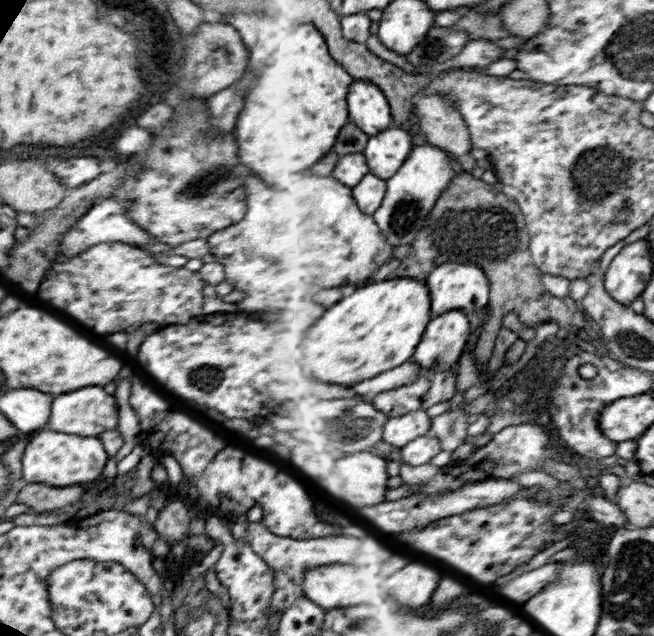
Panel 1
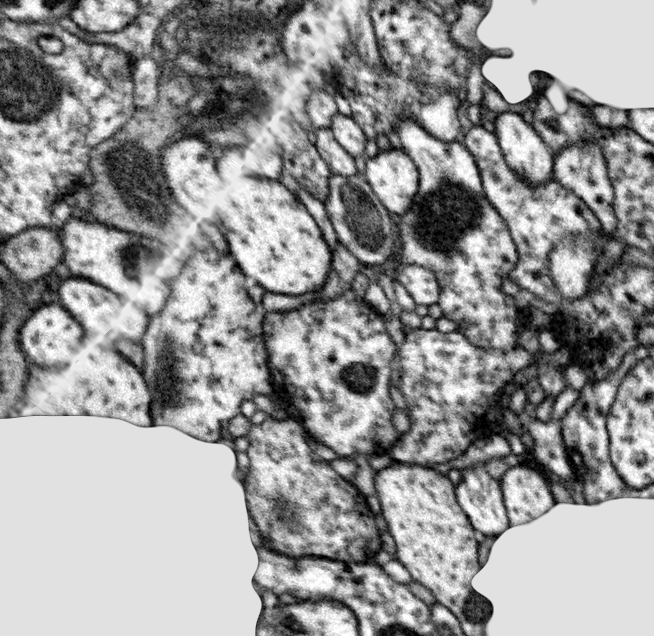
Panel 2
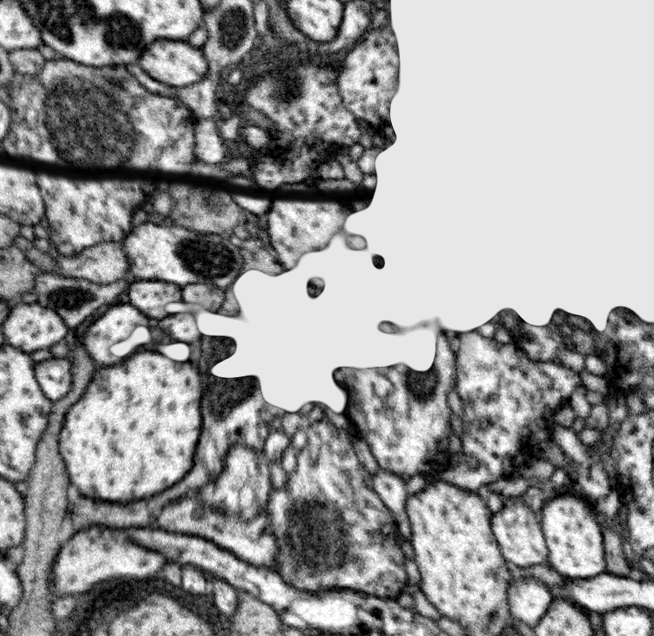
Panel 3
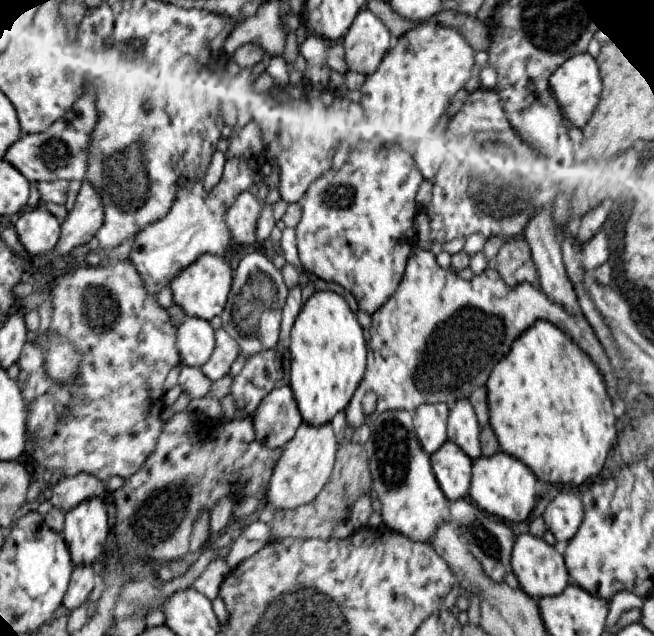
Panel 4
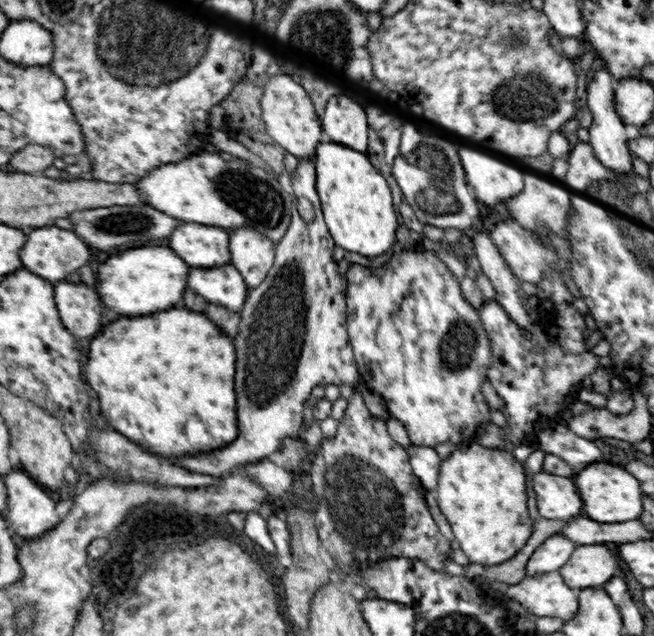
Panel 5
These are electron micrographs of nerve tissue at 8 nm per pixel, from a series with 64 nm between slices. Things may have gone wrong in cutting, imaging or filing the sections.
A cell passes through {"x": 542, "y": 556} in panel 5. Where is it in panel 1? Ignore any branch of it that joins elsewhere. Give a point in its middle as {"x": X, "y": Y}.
{"x": 28, "y": 411}

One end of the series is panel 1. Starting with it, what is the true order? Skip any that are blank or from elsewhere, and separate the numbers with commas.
1, 2, 3, 4, 5

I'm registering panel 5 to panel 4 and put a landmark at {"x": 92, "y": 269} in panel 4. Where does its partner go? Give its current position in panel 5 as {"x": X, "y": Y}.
{"x": 564, "y": 120}

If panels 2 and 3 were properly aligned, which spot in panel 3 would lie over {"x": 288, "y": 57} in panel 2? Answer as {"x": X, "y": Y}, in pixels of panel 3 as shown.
{"x": 345, "y": 99}

